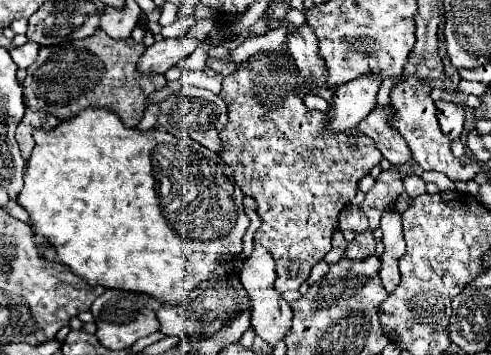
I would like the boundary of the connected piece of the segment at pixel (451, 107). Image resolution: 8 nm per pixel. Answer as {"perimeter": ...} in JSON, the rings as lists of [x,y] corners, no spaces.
{"perimeter":[[[439,99],[437,101],[437,119],[439,119],[441,125],[445,125],[445,135],[451,141],[461,135],[463,123],[465,123],[465,113],[463,113],[461,105]]]}

